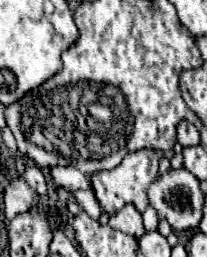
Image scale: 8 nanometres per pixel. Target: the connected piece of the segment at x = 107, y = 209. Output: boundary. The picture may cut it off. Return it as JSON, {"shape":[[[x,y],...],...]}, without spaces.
{"shape":[[[138,149],[134,153],[128,153],[118,167],[108,169],[108,171],[92,173],[90,175],[92,189],[96,193],[96,199],[102,207],[102,211],[104,213],[114,213],[124,205],[134,205],[140,213],[144,213],[144,209],[148,207],[146,189],[158,175],[158,159],[160,159],[160,155],[154,149]]]}

